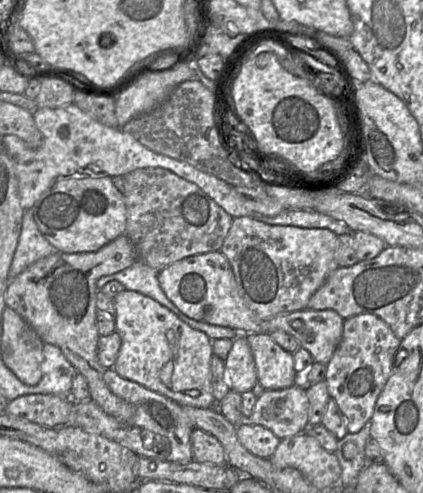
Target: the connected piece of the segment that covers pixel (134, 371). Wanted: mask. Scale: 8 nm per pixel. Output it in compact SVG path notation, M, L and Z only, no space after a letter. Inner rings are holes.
M125 289L113 301L115 331L121 337L122 346L111 369L180 405L203 409L217 406L211 387L213 340L190 327L165 306L137 291Z

